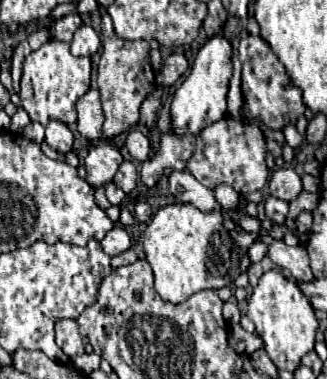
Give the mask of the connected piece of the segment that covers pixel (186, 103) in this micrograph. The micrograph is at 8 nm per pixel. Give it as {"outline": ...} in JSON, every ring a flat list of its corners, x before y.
{"outline":[[216,34,202,46,188,78,182,82,182,86,176,90,172,98,170,118,172,118,174,134,198,136,202,128,226,116,226,94,228,94,230,76,232,76,232,46,222,34]]}

